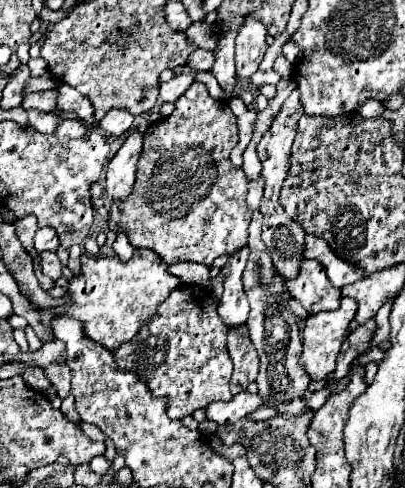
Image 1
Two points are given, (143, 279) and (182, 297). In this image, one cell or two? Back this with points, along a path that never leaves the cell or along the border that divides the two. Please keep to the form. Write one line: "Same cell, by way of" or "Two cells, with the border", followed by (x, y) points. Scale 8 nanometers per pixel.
Two cells, with the border (113, 352), (122, 343), (133, 339), (141, 329), (141, 326), (154, 316), (158, 305), (165, 301), (166, 297), (174, 289), (181, 286), (182, 283)

